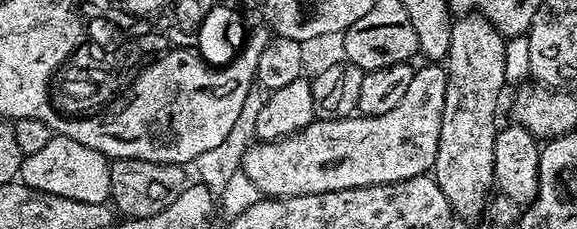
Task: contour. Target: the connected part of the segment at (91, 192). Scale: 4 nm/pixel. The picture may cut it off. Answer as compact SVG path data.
M54 134L47 146L39 149L39 153L24 156L21 161L20 182L31 189L51 193L55 197L71 197L71 201L91 201L105 203L109 199L111 189L110 160L100 151L87 145L79 145L79 141L71 141L67 137Z

